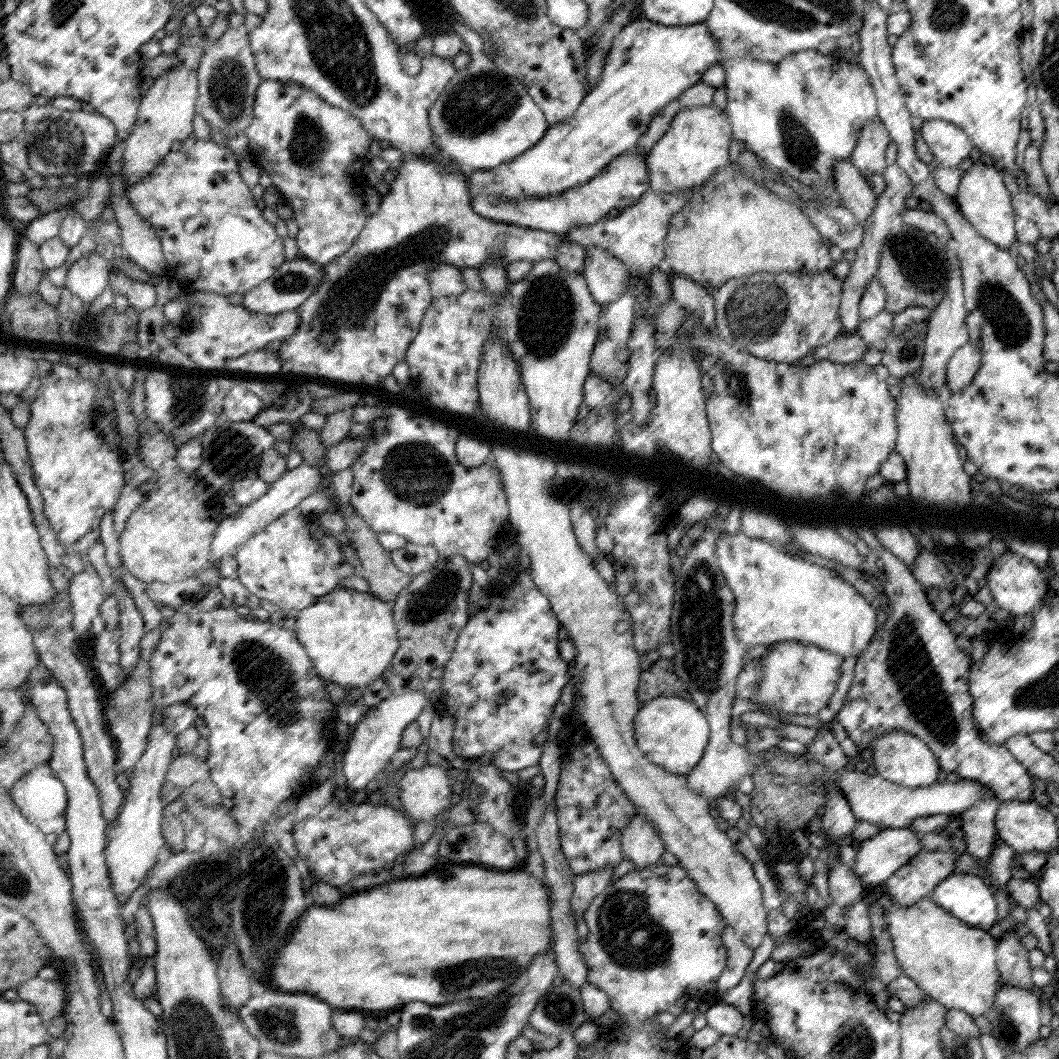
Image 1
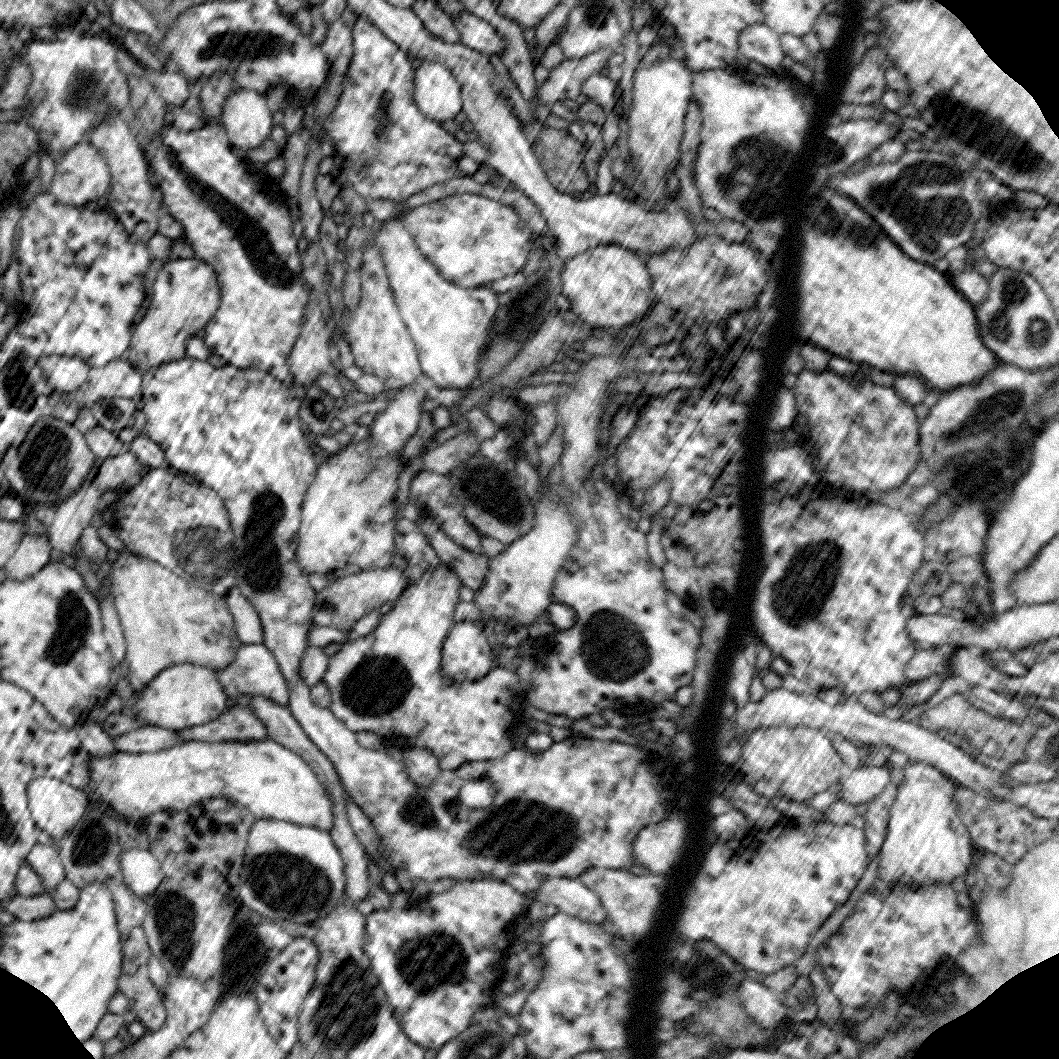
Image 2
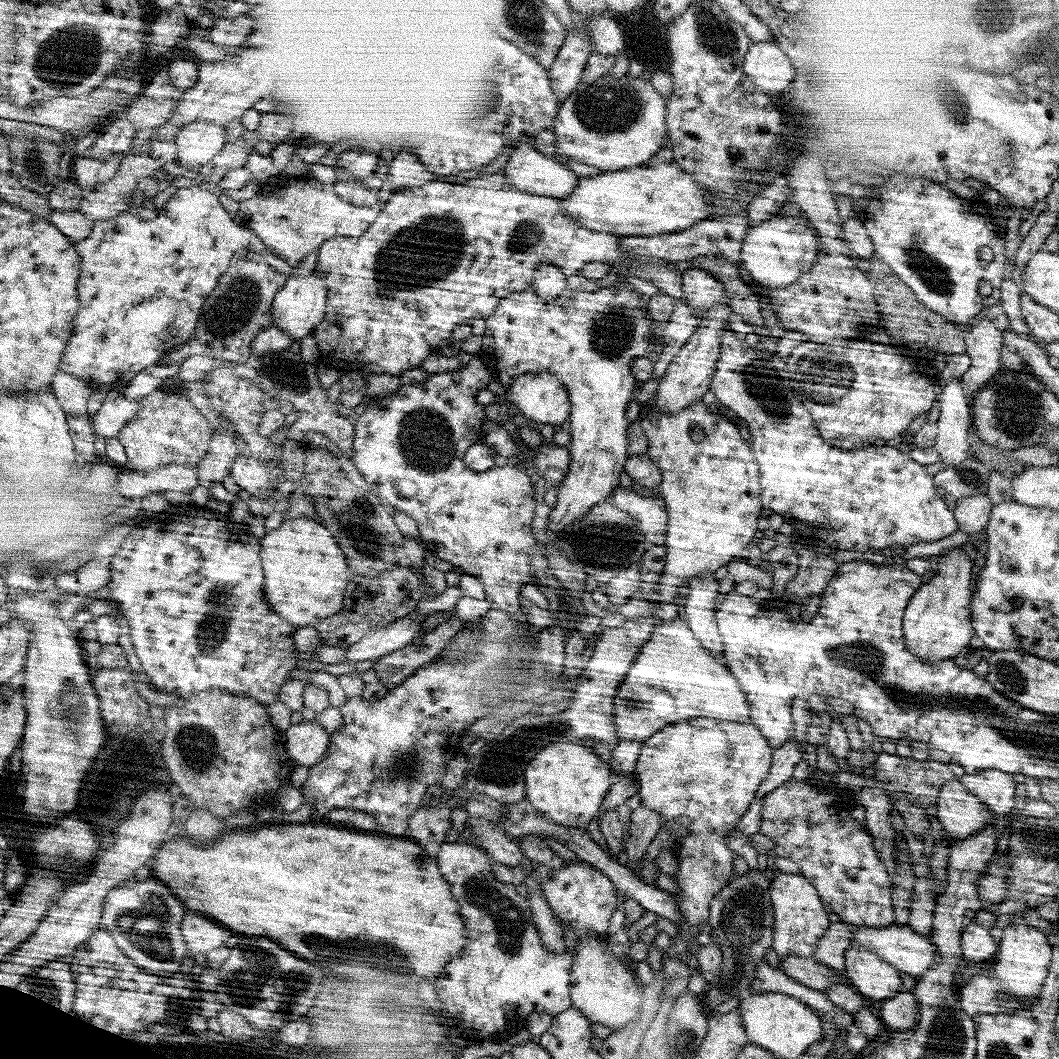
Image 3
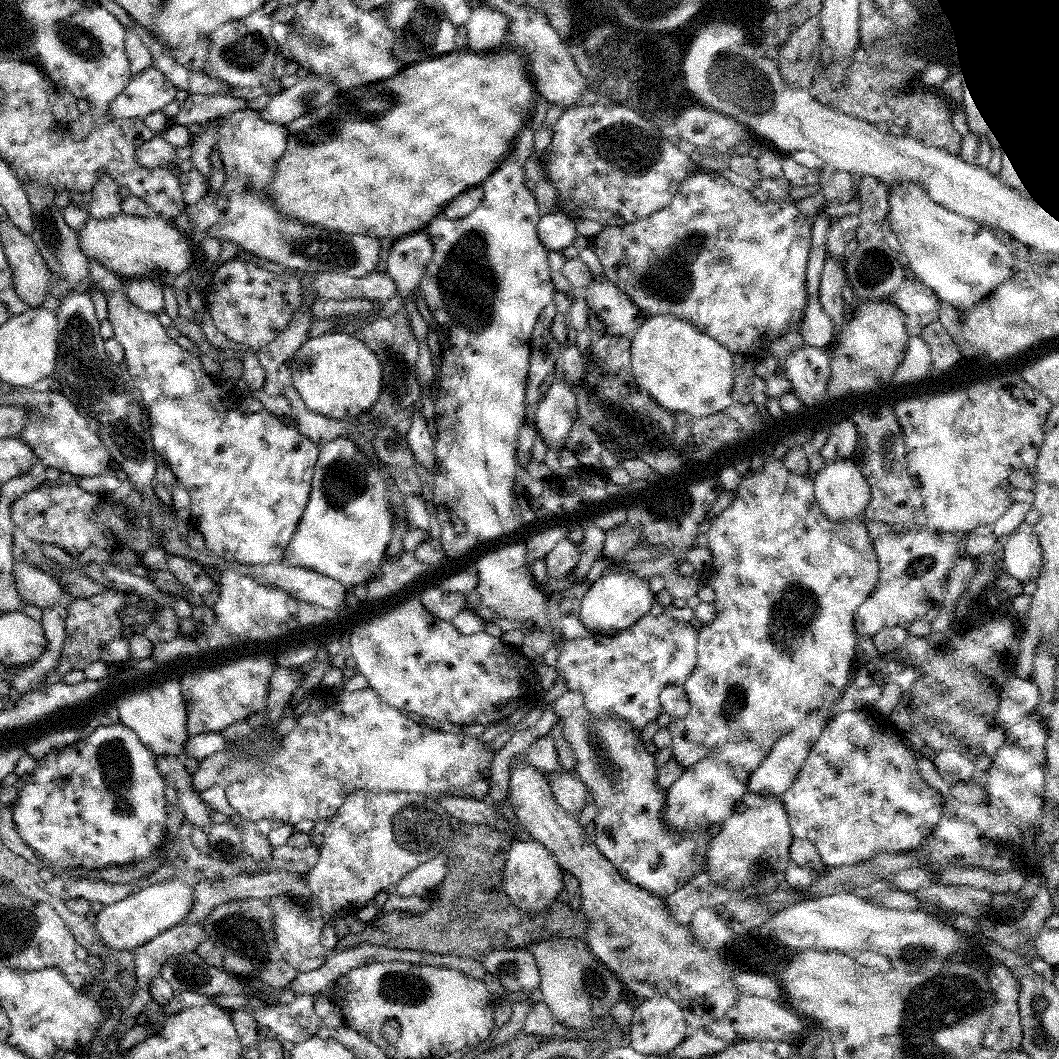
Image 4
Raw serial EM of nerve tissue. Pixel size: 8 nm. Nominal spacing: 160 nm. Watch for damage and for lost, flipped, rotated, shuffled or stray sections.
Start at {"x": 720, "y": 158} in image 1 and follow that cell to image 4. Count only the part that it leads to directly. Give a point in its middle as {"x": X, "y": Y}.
{"x": 532, "y": 878}

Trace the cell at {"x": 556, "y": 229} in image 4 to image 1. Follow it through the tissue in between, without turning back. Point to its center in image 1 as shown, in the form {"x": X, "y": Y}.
{"x": 426, "y": 791}

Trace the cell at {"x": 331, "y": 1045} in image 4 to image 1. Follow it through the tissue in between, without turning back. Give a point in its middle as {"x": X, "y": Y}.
{"x": 948, "y": 144}

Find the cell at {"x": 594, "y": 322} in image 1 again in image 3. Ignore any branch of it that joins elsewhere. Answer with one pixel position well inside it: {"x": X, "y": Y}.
{"x": 589, "y": 341}

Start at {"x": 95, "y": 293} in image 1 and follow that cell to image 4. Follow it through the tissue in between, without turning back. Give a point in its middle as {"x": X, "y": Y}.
{"x": 1021, "y": 557}

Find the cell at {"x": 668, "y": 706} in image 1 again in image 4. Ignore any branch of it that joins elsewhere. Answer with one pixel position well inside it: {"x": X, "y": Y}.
{"x": 335, "y": 375}

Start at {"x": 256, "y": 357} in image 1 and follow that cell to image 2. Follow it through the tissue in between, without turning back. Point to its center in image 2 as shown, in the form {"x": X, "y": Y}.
{"x": 667, "y": 844}

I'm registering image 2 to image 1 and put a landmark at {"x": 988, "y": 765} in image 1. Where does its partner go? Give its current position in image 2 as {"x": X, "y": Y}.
{"x": 376, "y": 37}

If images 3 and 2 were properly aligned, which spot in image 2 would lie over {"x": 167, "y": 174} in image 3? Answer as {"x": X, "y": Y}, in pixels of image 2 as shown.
{"x": 683, "y": 991}

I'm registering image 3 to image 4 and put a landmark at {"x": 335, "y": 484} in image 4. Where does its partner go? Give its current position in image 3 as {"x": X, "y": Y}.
{"x": 634, "y": 711}

